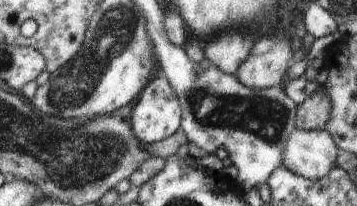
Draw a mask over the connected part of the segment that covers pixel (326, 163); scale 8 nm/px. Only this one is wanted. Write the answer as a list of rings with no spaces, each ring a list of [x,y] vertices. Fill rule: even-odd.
[[[293,129],[283,149],[283,167],[306,179],[321,179],[336,167],[338,148],[327,131]]]

